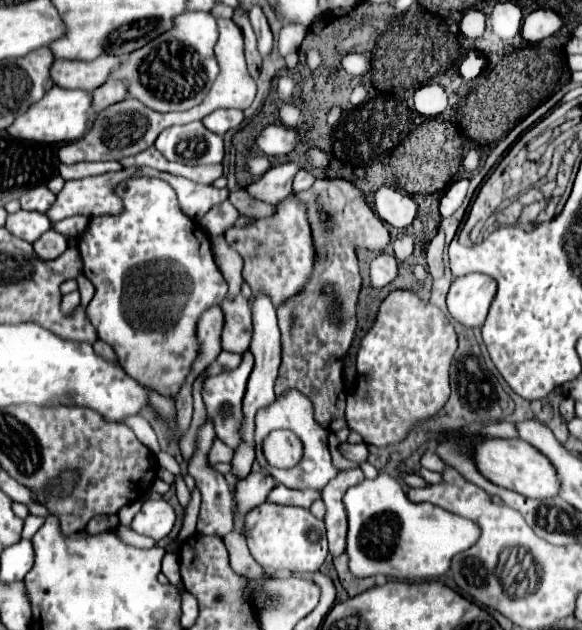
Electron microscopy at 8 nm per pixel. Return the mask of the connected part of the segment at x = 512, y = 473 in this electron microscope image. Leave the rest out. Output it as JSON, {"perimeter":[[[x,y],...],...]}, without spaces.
{"perimeter":[[[522,438],[490,440],[490,444],[482,444],[482,448],[478,448],[478,470],[494,484],[528,498],[554,498],[560,494],[560,478],[554,464]]]}

